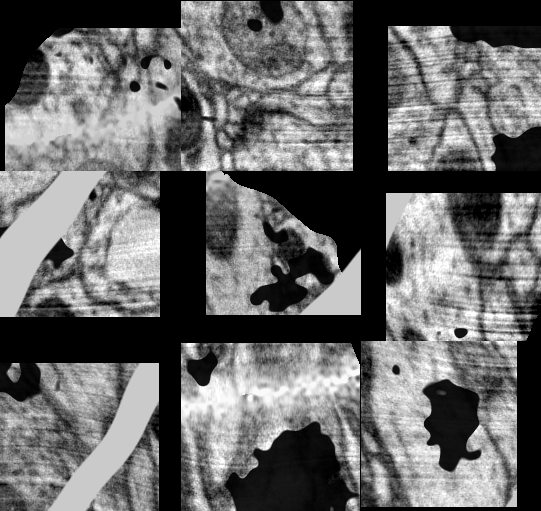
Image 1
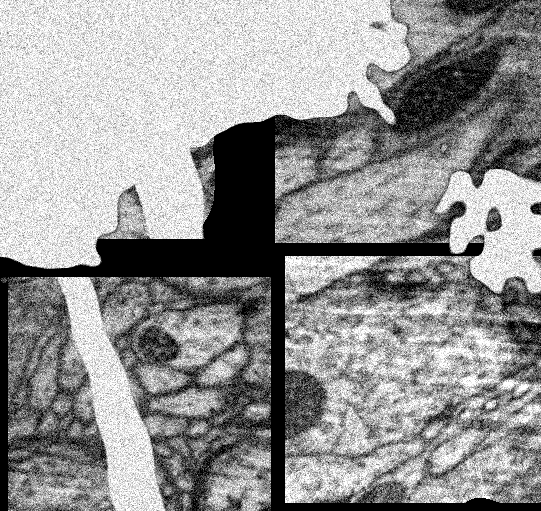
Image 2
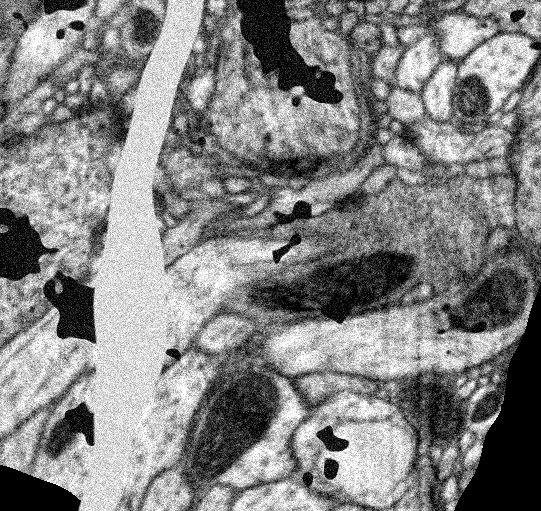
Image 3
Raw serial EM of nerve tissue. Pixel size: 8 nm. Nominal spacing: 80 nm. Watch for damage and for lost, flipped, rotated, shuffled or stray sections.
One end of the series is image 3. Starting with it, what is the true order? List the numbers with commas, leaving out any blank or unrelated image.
3, 2, 1

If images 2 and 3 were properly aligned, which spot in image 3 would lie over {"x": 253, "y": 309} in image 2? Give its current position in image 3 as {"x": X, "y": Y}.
{"x": 539, "y": 37}

